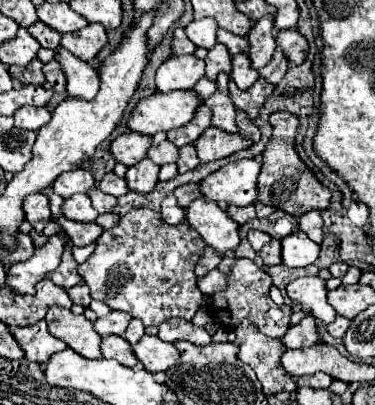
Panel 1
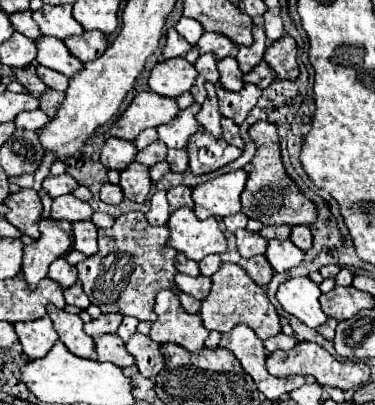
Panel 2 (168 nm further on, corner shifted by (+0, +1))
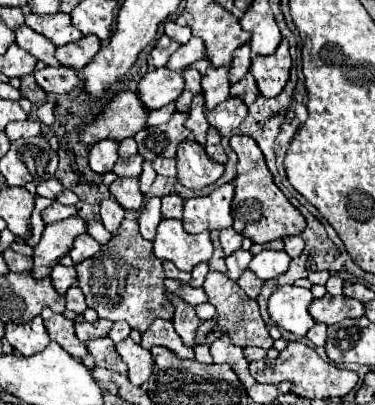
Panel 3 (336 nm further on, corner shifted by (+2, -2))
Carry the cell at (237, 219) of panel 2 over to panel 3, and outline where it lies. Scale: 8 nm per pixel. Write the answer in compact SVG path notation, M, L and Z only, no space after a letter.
M227 227L227 229L221 231L219 241L221 241L221 247L223 247L223 253L225 253L225 255L231 255L231 253L237 251L237 249L241 247L241 243L243 243L241 235L237 235L237 231L233 231L231 227Z

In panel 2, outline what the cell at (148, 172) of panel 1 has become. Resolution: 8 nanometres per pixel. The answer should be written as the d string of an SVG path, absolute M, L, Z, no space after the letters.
M133 162L121 172L121 182L119 182L125 198L133 202L145 202L149 188L151 188L151 176L149 168L145 164Z

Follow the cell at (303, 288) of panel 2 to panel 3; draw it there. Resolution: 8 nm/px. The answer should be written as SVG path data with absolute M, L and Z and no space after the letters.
M281 285L271 293L267 313L277 323L277 327L283 327L285 331L303 337L315 325L313 317L307 311L311 301L313 295L309 289Z

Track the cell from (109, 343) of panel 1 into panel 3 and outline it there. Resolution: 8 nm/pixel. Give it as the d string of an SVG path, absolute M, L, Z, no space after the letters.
M109 337L91 339L85 345L87 345L87 351L95 357L95 367L103 367L103 369L109 369L109 371L115 371L115 373L125 375L125 363L117 355L115 343Z

